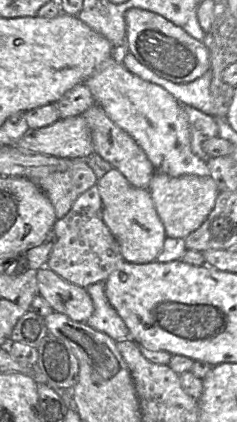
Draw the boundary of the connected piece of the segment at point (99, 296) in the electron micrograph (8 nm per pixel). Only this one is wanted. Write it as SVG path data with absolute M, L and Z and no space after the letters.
M104 282L89 285L86 290L94 304L93 314L86 324L106 333L116 342L130 338L130 331L126 323L106 296Z

